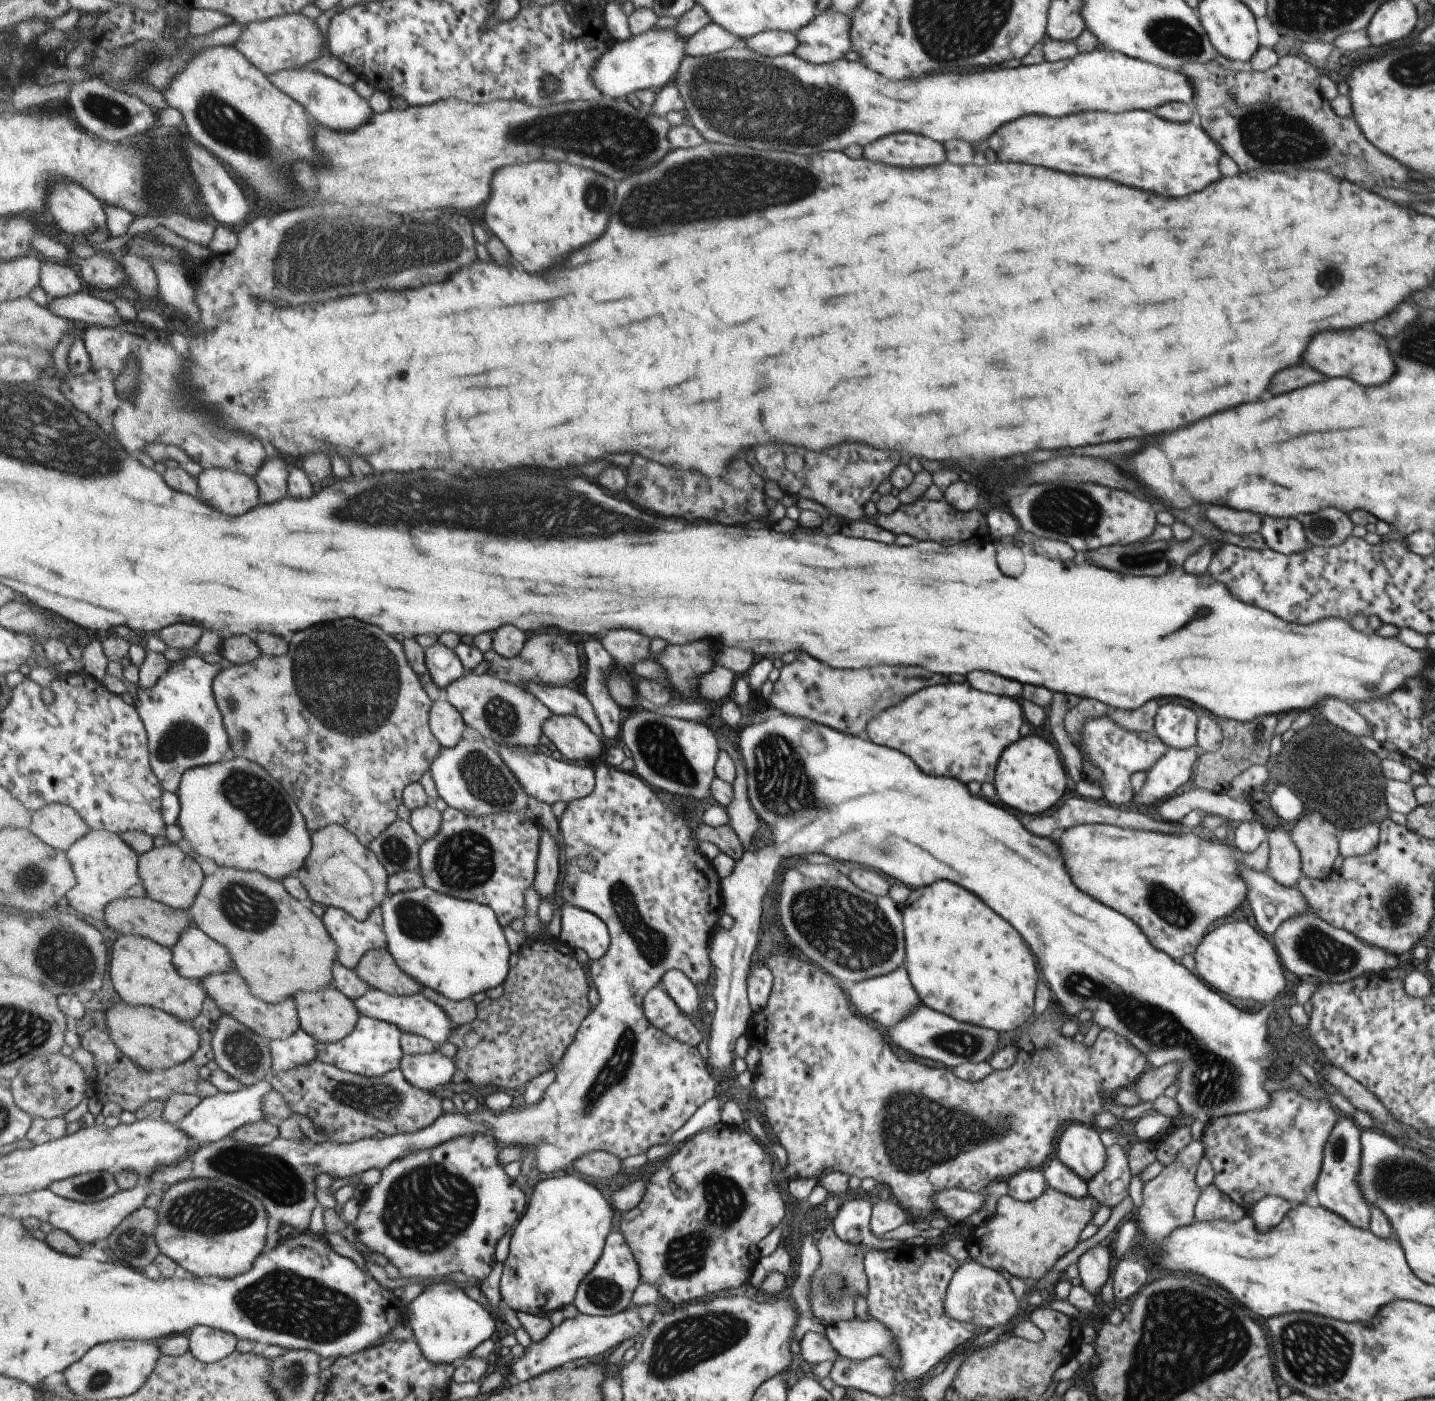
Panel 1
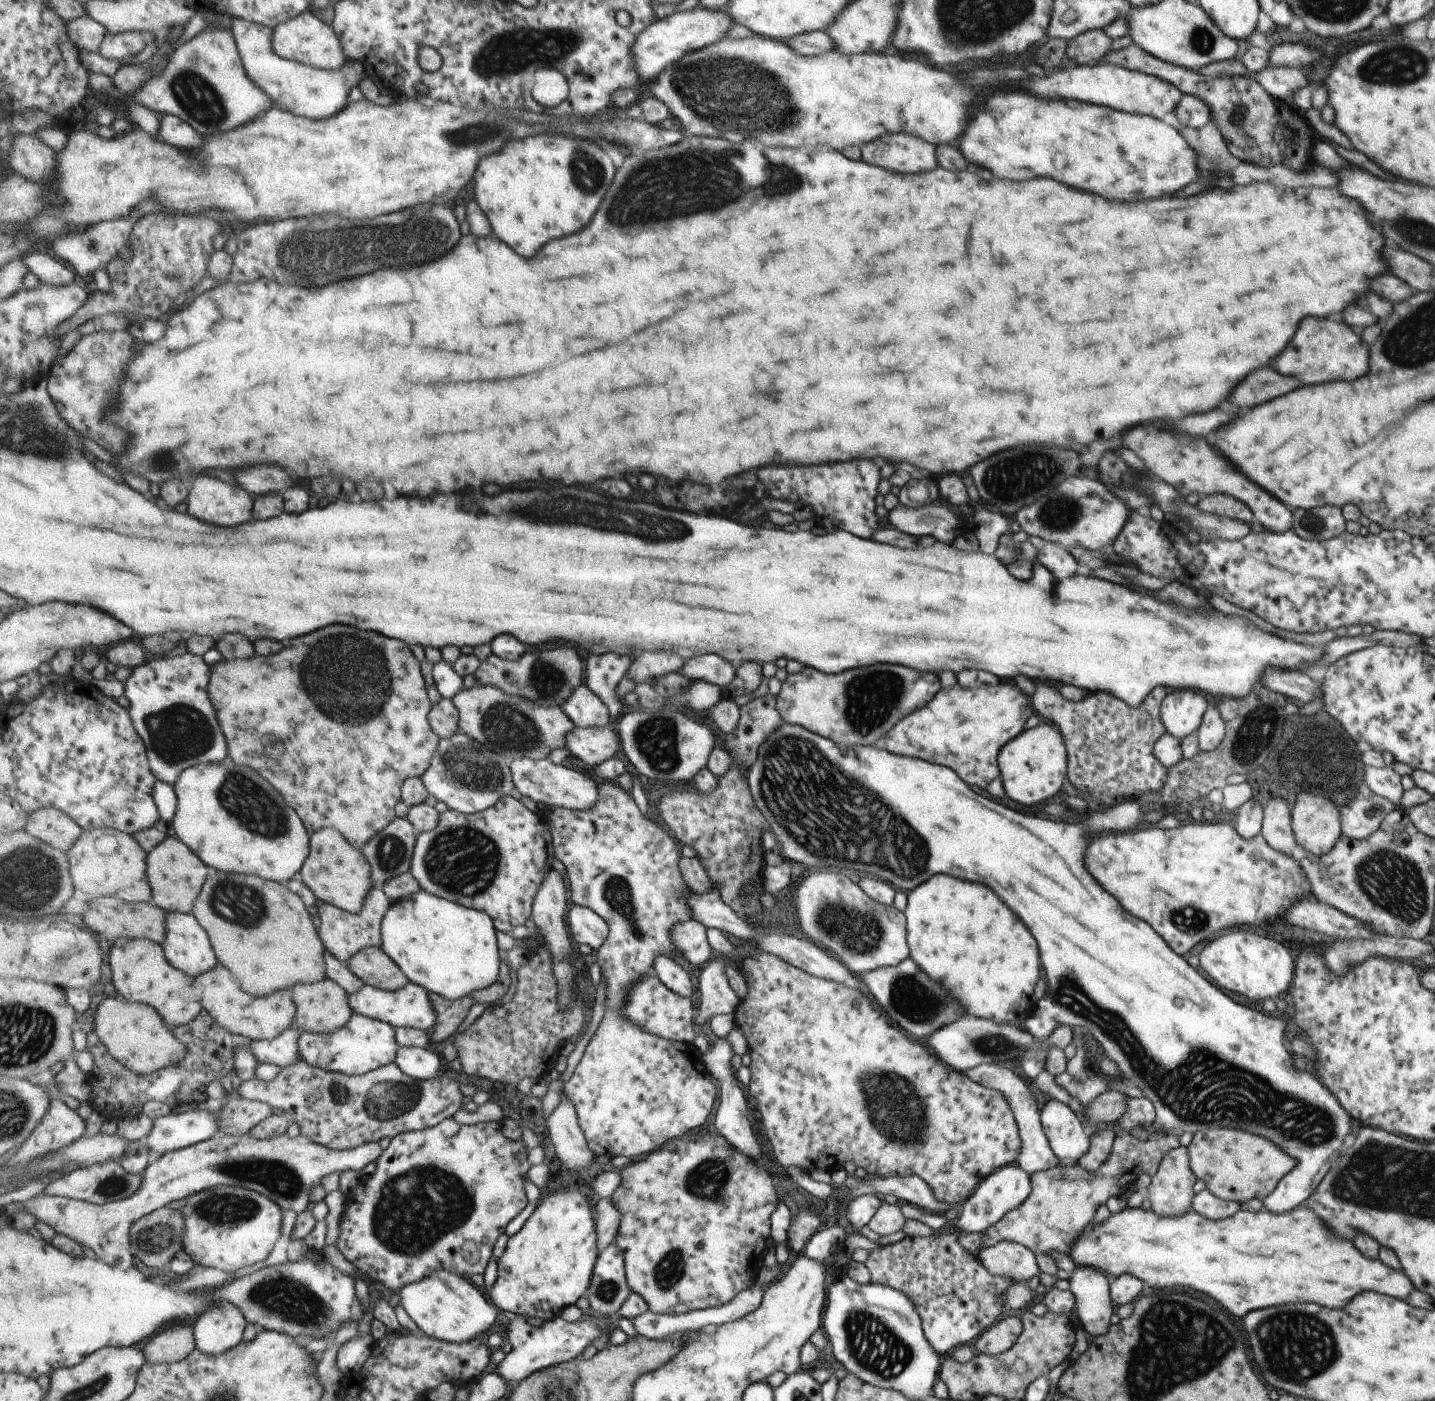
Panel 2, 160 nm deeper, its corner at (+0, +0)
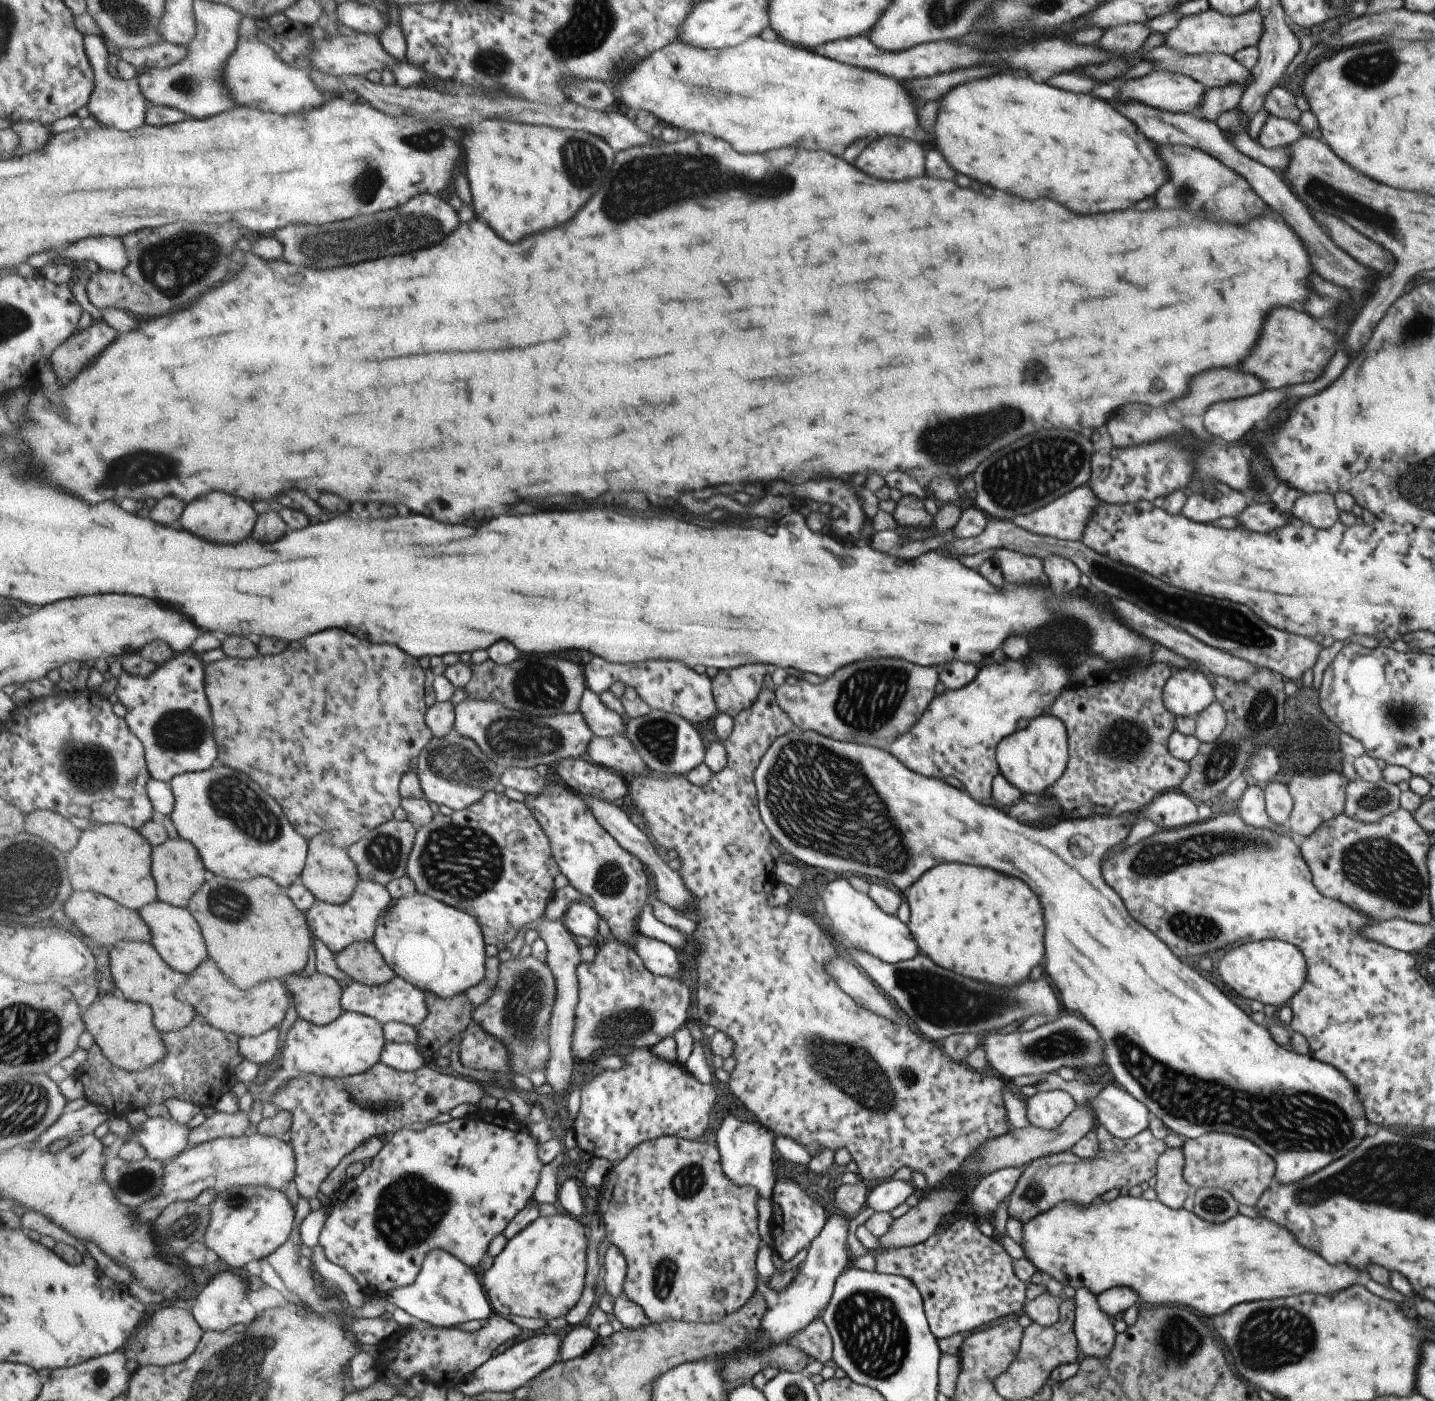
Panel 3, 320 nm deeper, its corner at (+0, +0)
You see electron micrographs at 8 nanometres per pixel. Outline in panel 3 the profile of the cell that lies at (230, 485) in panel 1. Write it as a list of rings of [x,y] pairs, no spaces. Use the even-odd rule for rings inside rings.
[[[211,492],[207,496],[203,496],[203,500],[195,500],[195,504],[187,506],[187,510],[181,518],[181,526],[213,544],[239,544],[239,542],[247,540],[249,536],[253,536],[257,518],[259,516],[257,516],[255,508],[251,504],[247,504],[245,500],[223,494],[223,492]]]

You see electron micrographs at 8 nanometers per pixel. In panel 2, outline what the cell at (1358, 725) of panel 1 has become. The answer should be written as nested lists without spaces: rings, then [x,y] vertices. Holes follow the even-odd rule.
[[[1269,668],[1263,676],[1261,676],[1261,686],[1265,686],[1267,690],[1282,694],[1290,701],[1301,700],[1304,704],[1317,696],[1322,694],[1320,685],[1310,680],[1305,674],[1300,671],[1291,669],[1275,670]]]

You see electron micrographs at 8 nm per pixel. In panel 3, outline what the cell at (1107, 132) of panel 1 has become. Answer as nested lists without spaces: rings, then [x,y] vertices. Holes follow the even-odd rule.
[[[1013,72],[969,80],[947,90],[937,106],[933,146],[941,152],[949,168],[979,184],[993,186],[1023,200],[1049,198],[1075,214],[1111,212],[1111,208],[1125,210],[1137,200],[1151,196],[1167,180],[1167,172],[1163,172],[1153,144],[1105,102],[1089,98],[1087,94],[1061,92],[1045,82],[1037,84]]]

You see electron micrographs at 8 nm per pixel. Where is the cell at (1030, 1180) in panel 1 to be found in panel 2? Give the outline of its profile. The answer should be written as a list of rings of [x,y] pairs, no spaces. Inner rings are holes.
[[[1015,1163],[1002,1166],[981,1180],[974,1191],[963,1201],[956,1226],[967,1233],[981,1232],[995,1224],[1006,1212],[1019,1206],[1029,1191],[1030,1175],[1024,1173]]]

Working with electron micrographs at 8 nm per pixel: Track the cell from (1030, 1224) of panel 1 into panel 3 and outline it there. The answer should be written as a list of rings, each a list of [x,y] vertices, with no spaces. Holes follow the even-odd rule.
[[[1099,1124],[1093,1130],[1098,1147],[1091,1158],[1081,1158],[1069,1151],[1062,1151],[1039,1157],[1022,1168],[1007,1201],[1008,1216],[1017,1218],[1024,1226],[1030,1218],[1053,1208],[1054,1204],[1061,1201],[1070,1200],[1086,1205],[1101,1198],[1107,1190],[1139,1185],[1155,1174],[1157,1157],[1166,1147],[1162,1140],[1151,1135],[1147,1127],[1125,1140],[1111,1136]]]

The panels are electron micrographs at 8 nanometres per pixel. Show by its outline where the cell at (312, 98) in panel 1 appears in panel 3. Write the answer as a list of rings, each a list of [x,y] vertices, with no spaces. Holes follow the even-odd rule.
[[[243,17],[238,47],[226,62],[224,82],[236,103],[263,112],[286,115],[308,113],[328,101],[322,89],[314,83],[310,69],[285,64],[275,49],[260,39],[258,30],[261,26],[253,17]]]

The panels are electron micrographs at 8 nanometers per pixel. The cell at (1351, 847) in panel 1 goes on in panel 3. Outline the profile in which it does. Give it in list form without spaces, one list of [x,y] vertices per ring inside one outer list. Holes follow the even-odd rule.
[[[1359,778],[1346,784],[1342,812],[1352,819],[1372,823],[1399,807],[1399,795],[1397,785],[1383,779],[1369,782]]]

